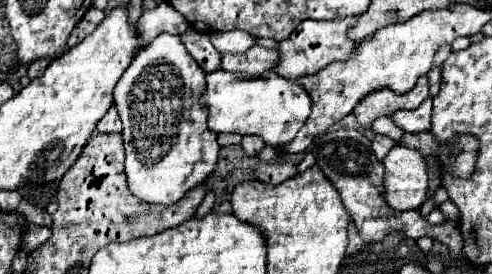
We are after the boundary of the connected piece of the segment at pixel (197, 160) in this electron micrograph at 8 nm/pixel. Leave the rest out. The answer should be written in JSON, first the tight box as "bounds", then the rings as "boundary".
{"bounds":[114,34,220,204],"boundary":[[[160,34],[134,56],[114,88],[114,106],[124,124],[122,140],[126,150],[124,170],[128,176],[128,188],[146,204],[176,204],[188,190],[202,186],[216,168],[220,146],[216,134],[210,132],[206,124],[206,108],[202,106],[202,88],[206,86],[204,76],[204,70],[186,52],[180,36]]]}

